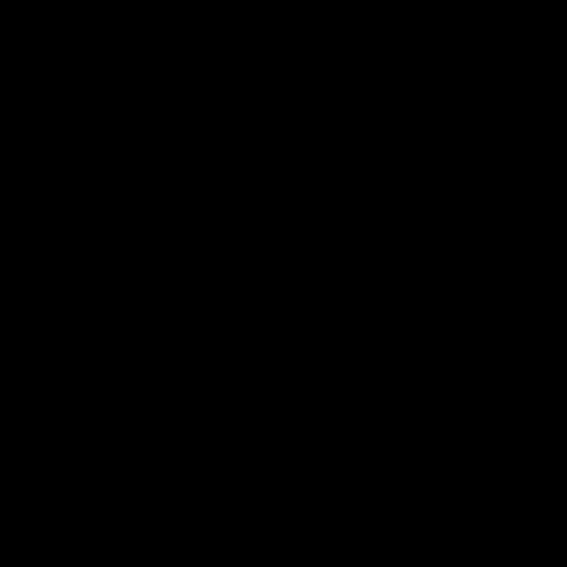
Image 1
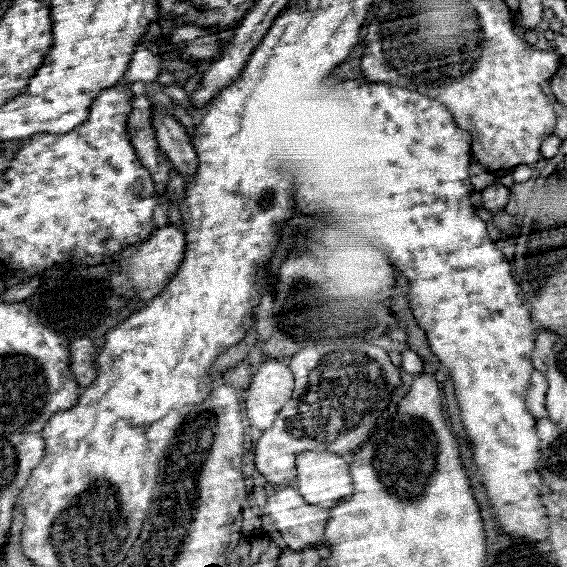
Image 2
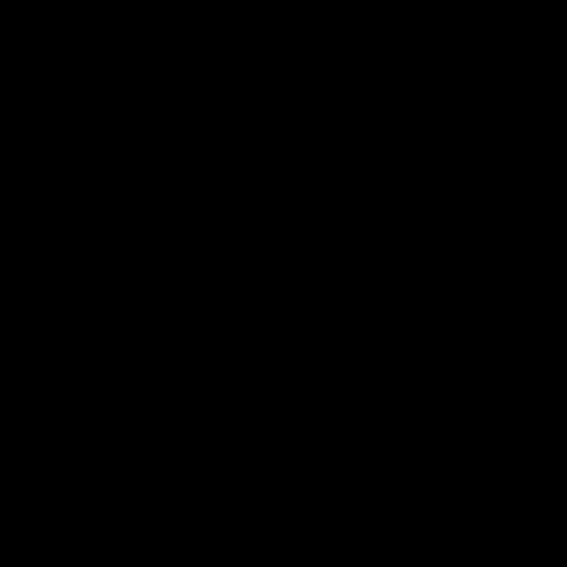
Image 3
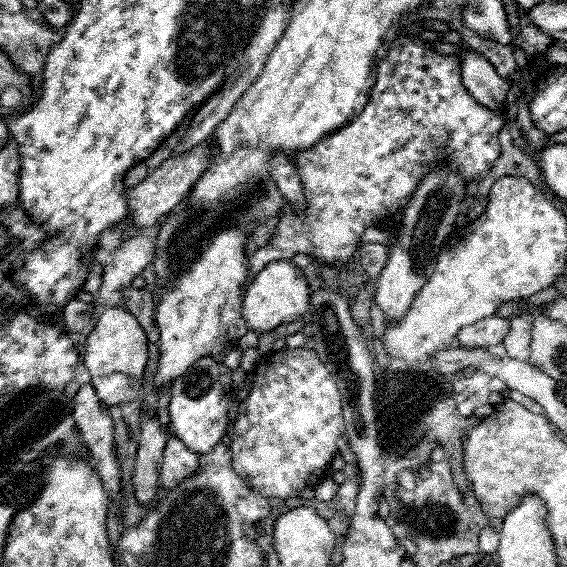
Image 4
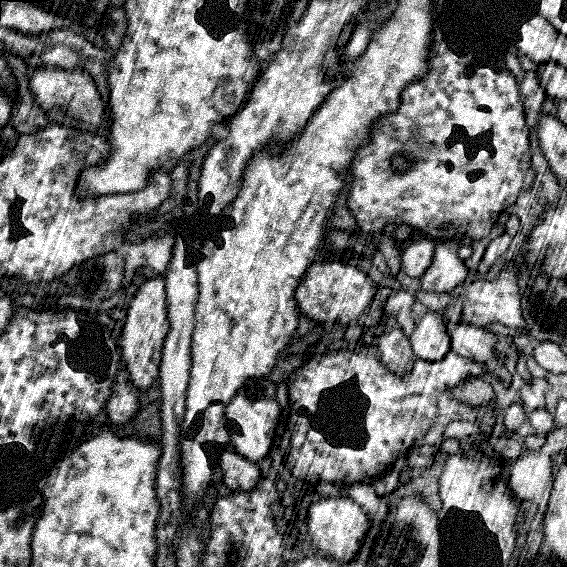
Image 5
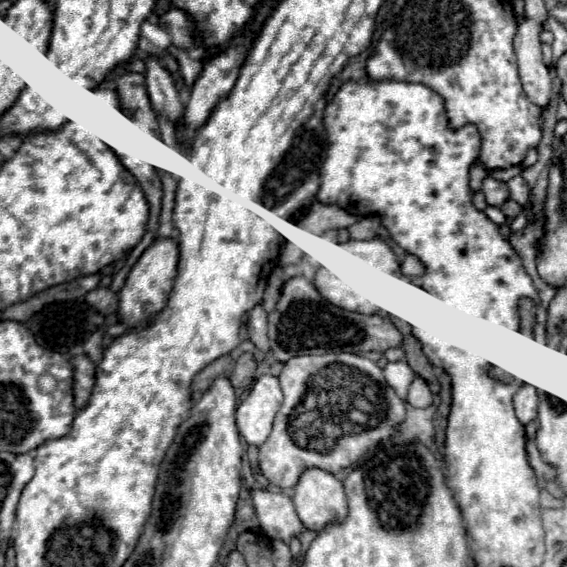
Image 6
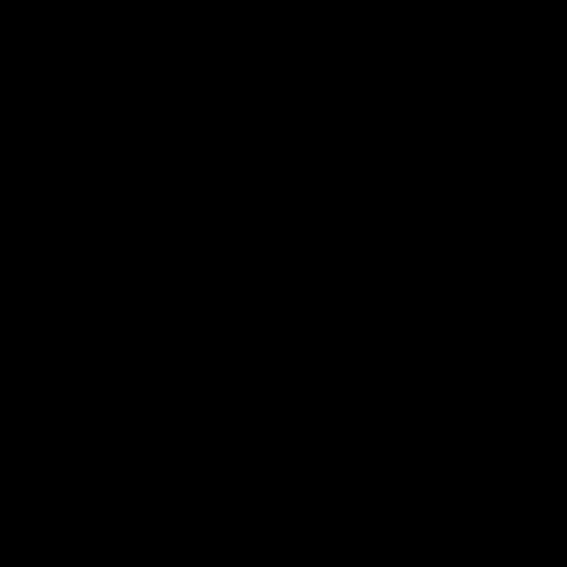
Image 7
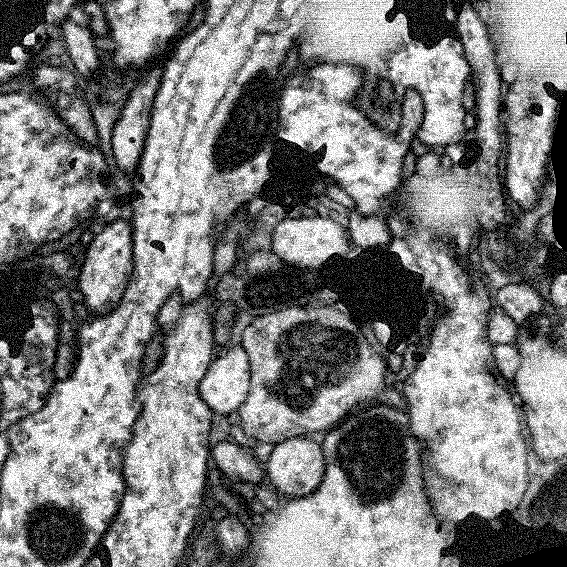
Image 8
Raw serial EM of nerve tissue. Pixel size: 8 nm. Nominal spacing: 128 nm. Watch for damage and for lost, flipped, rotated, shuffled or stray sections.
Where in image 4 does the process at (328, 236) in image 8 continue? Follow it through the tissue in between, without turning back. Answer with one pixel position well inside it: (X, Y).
(280, 296)

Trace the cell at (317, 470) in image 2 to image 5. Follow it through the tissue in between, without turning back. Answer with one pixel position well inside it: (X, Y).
(338, 526)

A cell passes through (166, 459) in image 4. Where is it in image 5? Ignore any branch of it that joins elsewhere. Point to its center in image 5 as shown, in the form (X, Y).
(240, 475)

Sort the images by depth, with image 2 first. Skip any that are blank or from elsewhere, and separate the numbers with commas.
2, 6, 8, 5, 4

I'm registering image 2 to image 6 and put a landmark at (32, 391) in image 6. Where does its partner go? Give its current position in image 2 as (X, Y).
(44, 373)

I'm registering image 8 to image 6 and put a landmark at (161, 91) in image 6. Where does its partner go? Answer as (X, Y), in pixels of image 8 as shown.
(99, 83)

